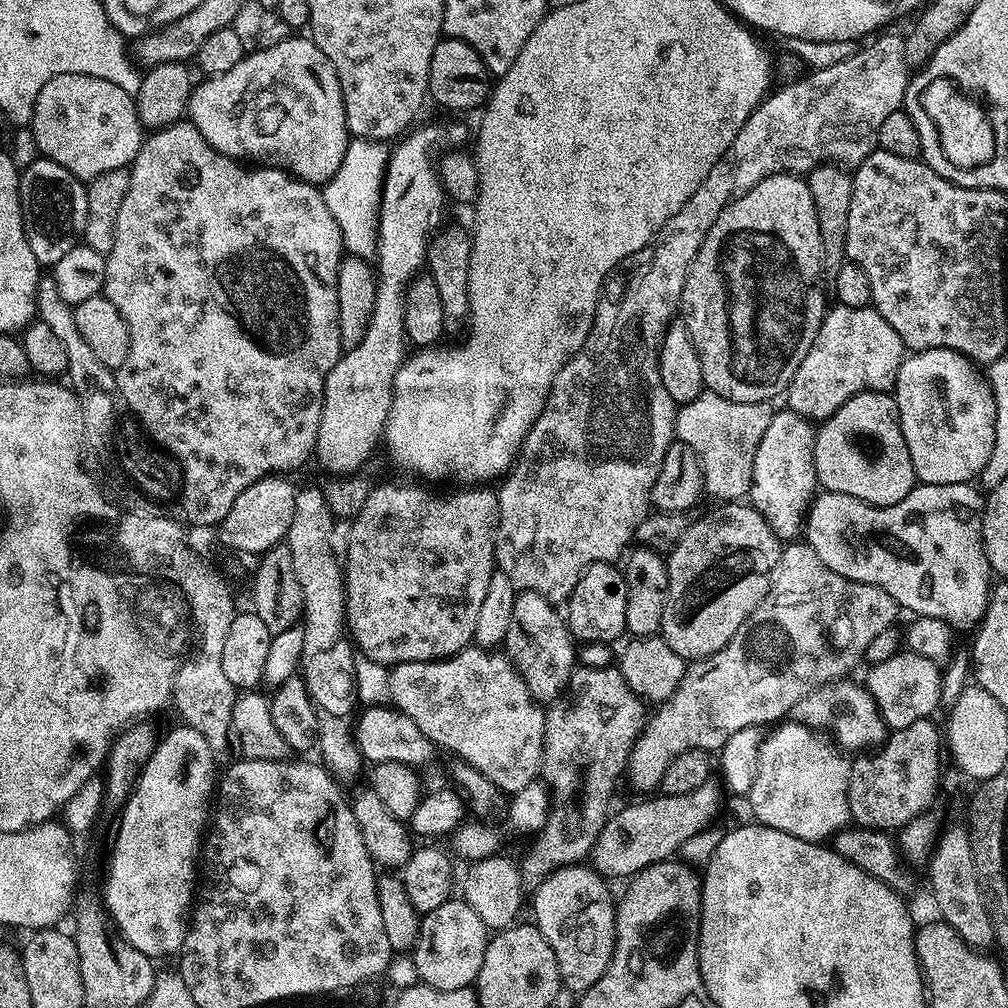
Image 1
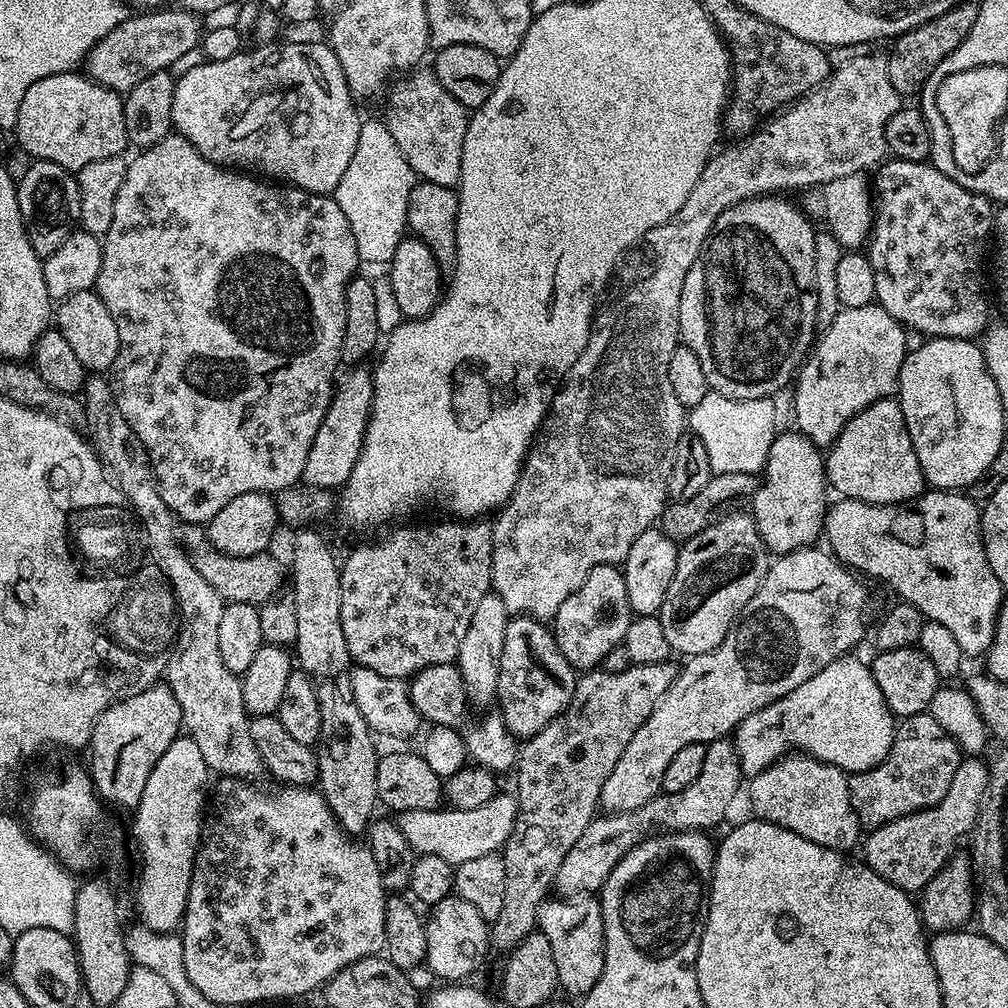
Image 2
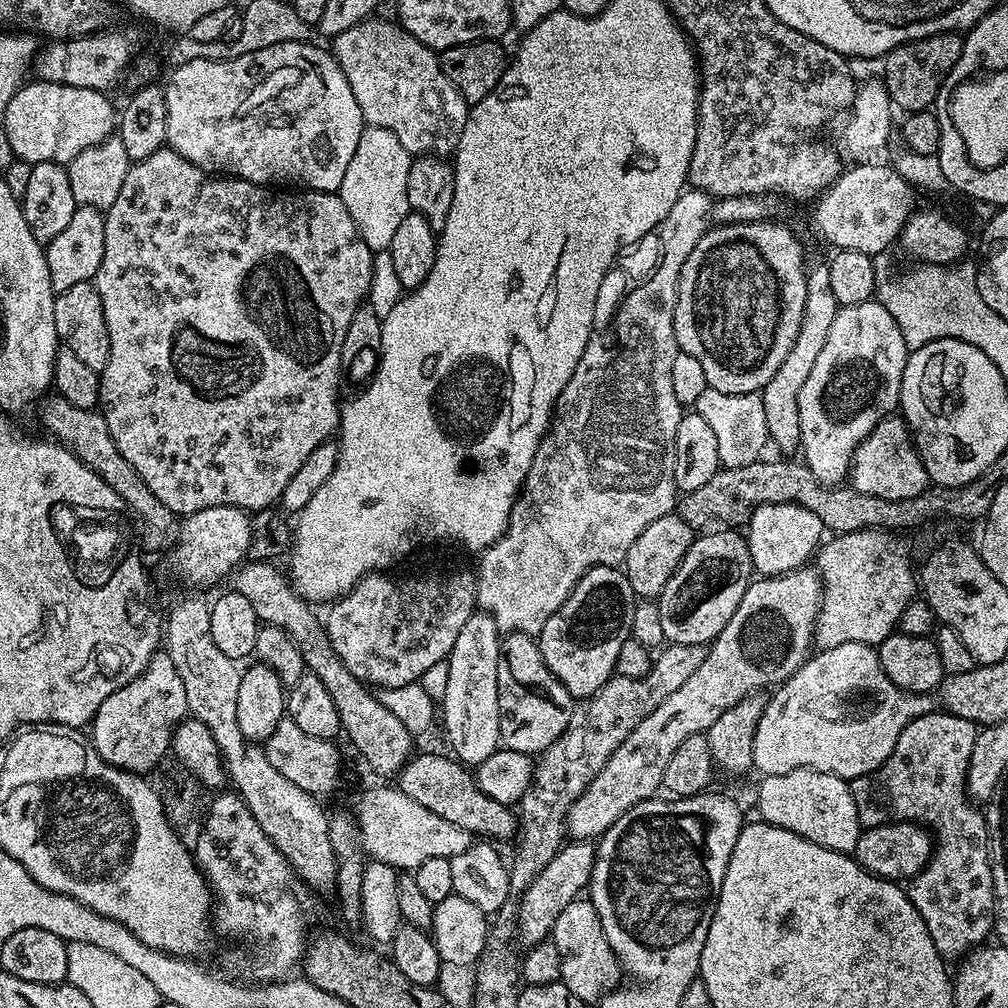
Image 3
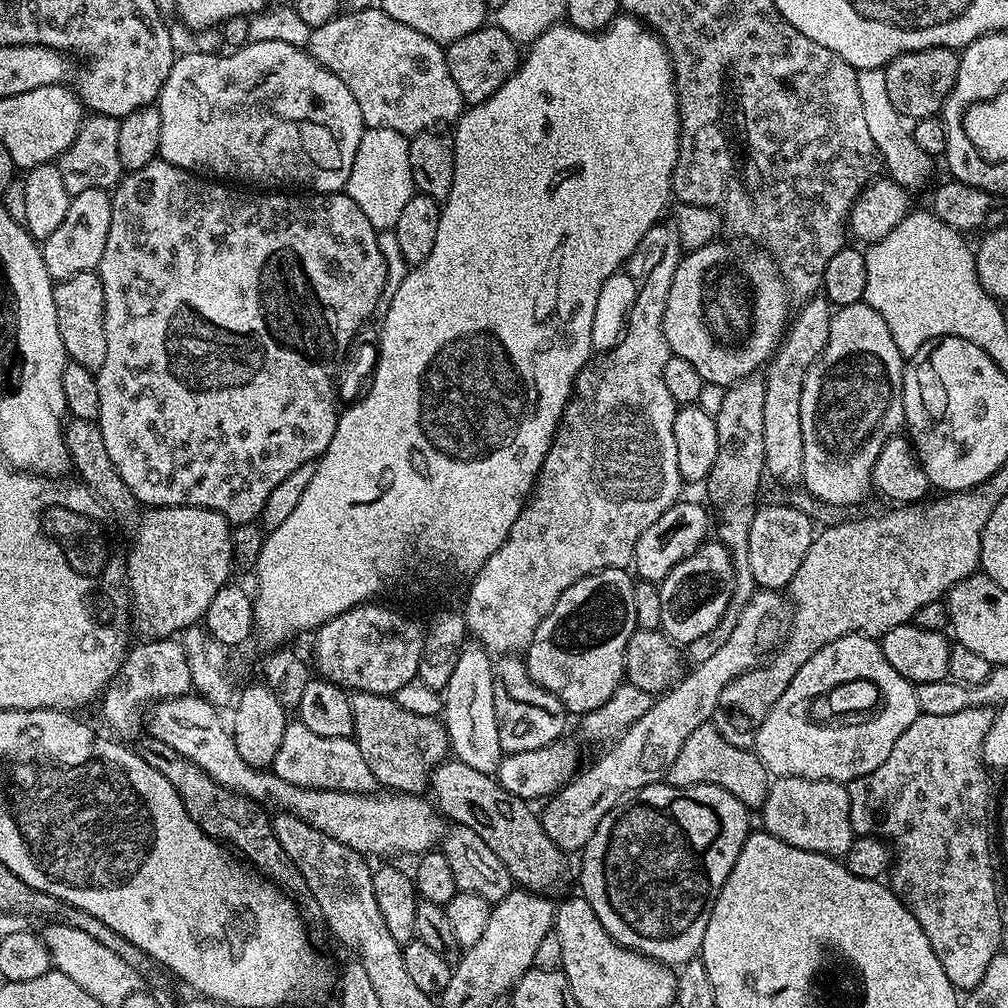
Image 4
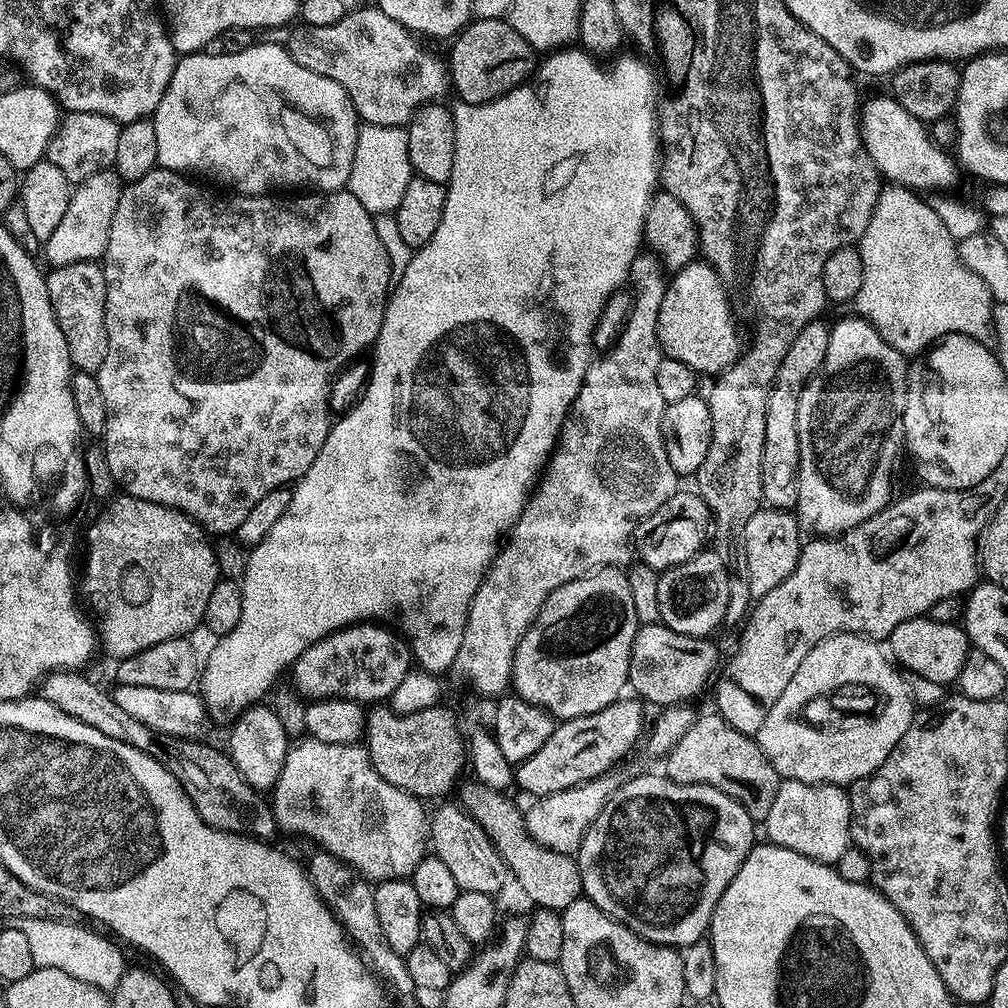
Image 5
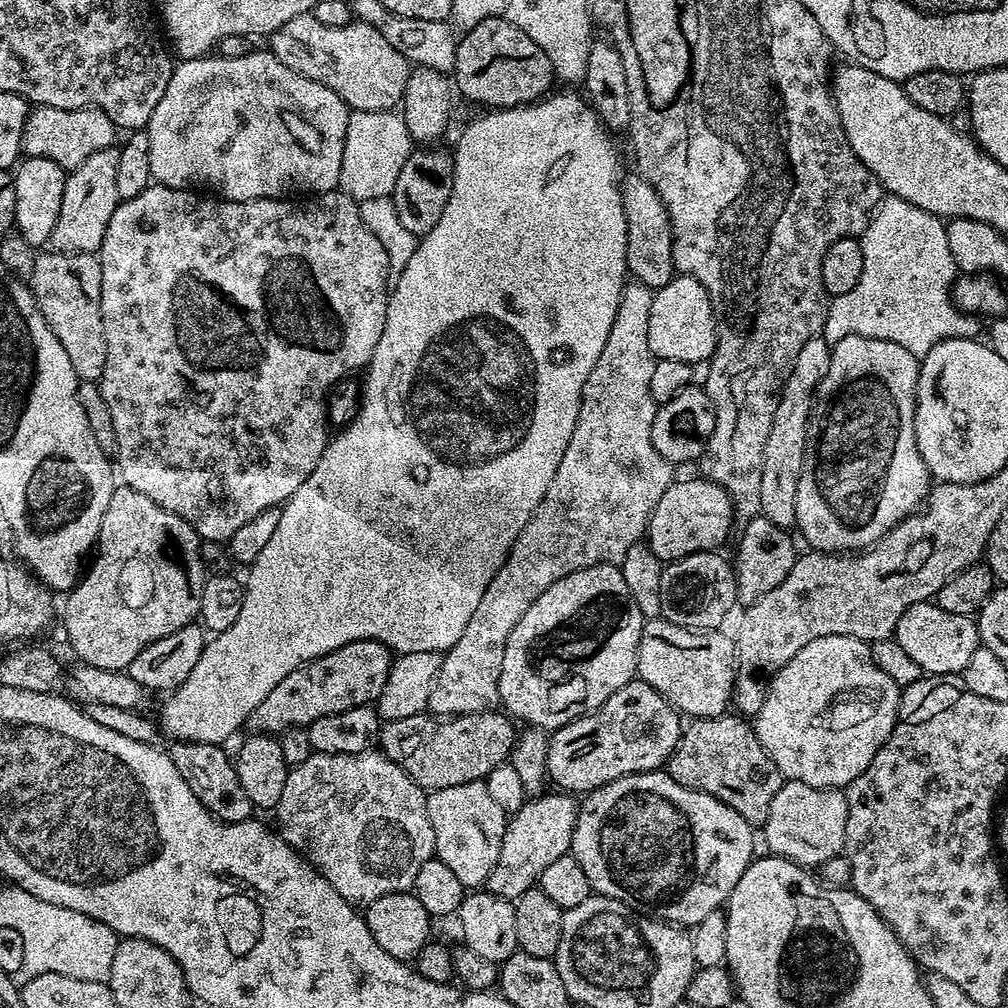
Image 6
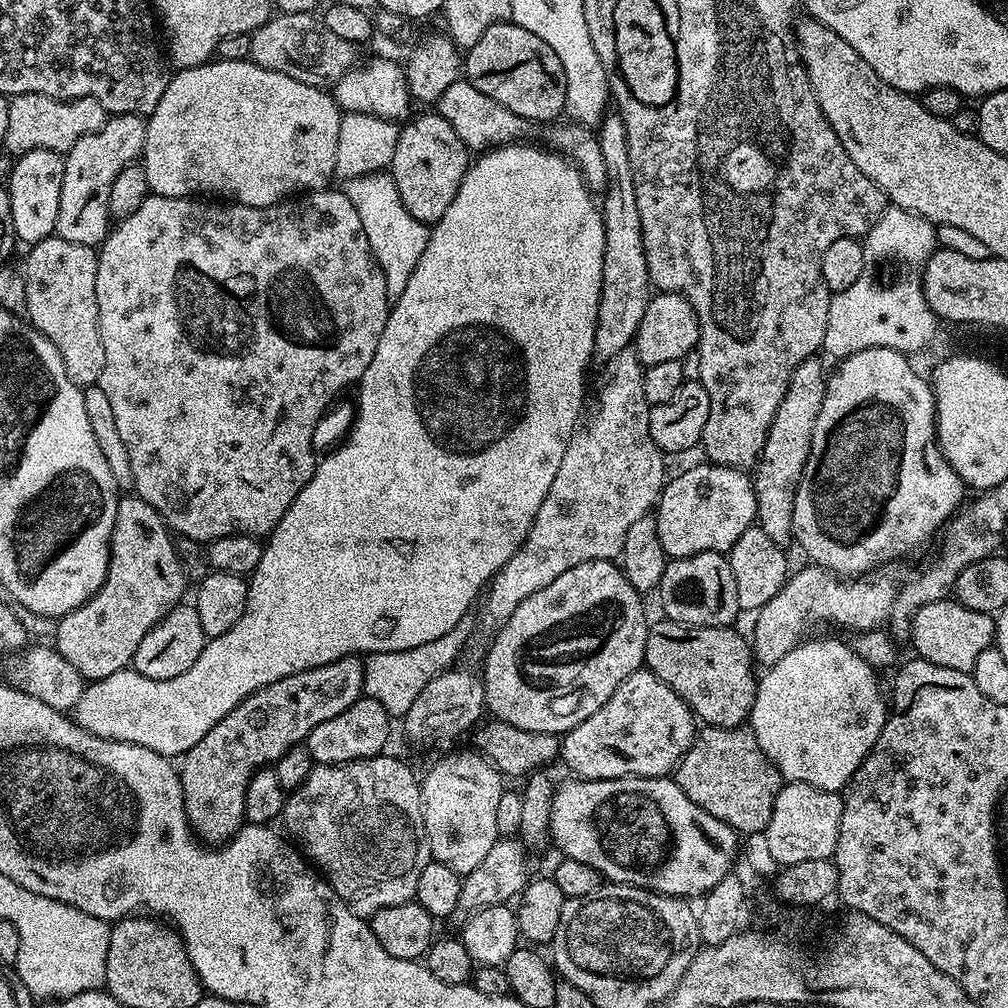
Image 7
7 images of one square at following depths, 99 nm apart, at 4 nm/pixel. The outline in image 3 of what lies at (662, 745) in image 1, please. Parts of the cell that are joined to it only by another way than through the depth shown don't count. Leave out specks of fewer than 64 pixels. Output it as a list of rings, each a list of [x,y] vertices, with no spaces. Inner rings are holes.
[[[797,570],[781,576],[753,579],[746,594],[742,594],[742,602],[738,602],[738,610],[734,610],[730,622],[726,622],[724,629],[712,641],[706,662],[702,662],[702,666],[698,666],[694,675],[685,684],[678,686],[670,698],[663,700],[649,716],[638,722],[638,726],[634,726],[626,742],[622,742],[622,746],[610,754],[606,766],[602,766],[600,773],[570,806],[566,817],[567,835],[572,840],[589,842],[603,836],[606,830],[610,830],[610,826],[614,826],[614,822],[618,822],[618,818],[622,818],[622,814],[626,814],[626,810],[630,810],[630,806],[638,806],[638,802],[653,799],[661,791],[662,774],[666,774],[666,766],[674,750],[678,750],[686,738],[707,733],[708,728],[714,726],[714,722],[718,722],[718,718],[722,718],[722,714],[726,714],[726,710],[730,710],[730,706],[742,698],[751,696],[753,692],[779,686],[793,676],[808,660],[814,648],[821,591],[820,578],[812,570]]]

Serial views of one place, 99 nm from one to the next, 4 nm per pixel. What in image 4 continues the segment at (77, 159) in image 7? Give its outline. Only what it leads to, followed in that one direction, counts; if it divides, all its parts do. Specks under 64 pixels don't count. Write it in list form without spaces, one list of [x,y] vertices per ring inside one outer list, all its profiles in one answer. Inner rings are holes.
[[[103,188],[82,190],[82,194],[72,197],[66,210],[66,218],[58,225],[58,230],[42,242],[40,253],[46,262],[46,270],[53,282],[74,278],[74,274],[96,272],[102,262],[102,250],[106,250],[106,234],[110,234],[110,214],[112,197]]]

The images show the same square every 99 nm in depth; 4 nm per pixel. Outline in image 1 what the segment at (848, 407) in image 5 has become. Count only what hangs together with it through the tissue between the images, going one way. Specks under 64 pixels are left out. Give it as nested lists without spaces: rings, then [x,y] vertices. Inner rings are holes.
[[[833,307],[820,324],[812,349],[788,383],[786,399],[791,411],[813,422],[823,422],[860,392],[895,389],[896,375],[906,359],[902,338],[875,308]]]

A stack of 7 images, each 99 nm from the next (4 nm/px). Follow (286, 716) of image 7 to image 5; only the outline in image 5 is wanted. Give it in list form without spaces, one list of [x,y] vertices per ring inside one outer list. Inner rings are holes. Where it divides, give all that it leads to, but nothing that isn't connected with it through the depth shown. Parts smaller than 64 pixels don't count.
[[[376,622],[354,624],[310,646],[290,669],[292,684],[301,692],[299,695],[308,702],[339,698],[357,700],[365,706],[387,701],[406,678],[414,660],[407,643],[389,628]]]

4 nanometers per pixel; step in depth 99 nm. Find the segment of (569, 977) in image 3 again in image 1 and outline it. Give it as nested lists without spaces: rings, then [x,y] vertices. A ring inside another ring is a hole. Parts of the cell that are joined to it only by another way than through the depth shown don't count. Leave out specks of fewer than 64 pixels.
[[[569,864],[552,872],[534,890],[534,923],[554,950],[561,985],[575,994],[590,990],[612,960],[616,945],[616,904],[608,884],[595,868]]]

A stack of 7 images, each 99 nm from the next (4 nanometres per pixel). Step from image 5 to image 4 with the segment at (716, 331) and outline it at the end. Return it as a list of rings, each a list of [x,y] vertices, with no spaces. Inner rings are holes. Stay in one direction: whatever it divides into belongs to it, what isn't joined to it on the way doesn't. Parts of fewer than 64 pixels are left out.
[[[711,242],[700,249],[689,251],[674,270],[674,282],[670,282],[670,298],[666,298],[666,314],[662,318],[662,330],[668,343],[668,351],[678,358],[686,358],[698,374],[702,374],[705,384],[731,386],[743,376],[755,373],[752,364],[740,364],[740,360],[728,360],[712,340],[708,340],[708,332],[704,332],[704,324],[700,324],[700,276],[704,276],[704,268],[712,264],[712,260],[720,260],[724,256],[726,243]]]

